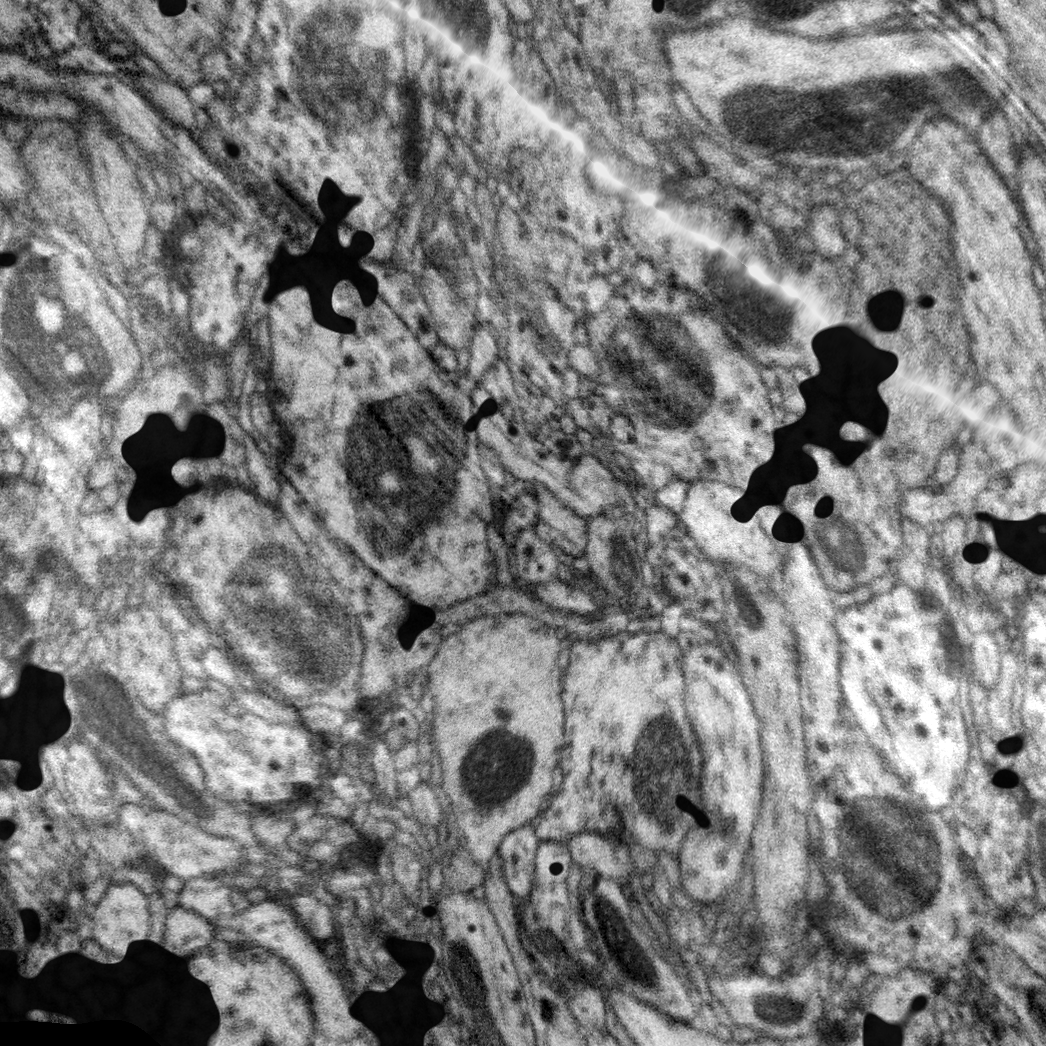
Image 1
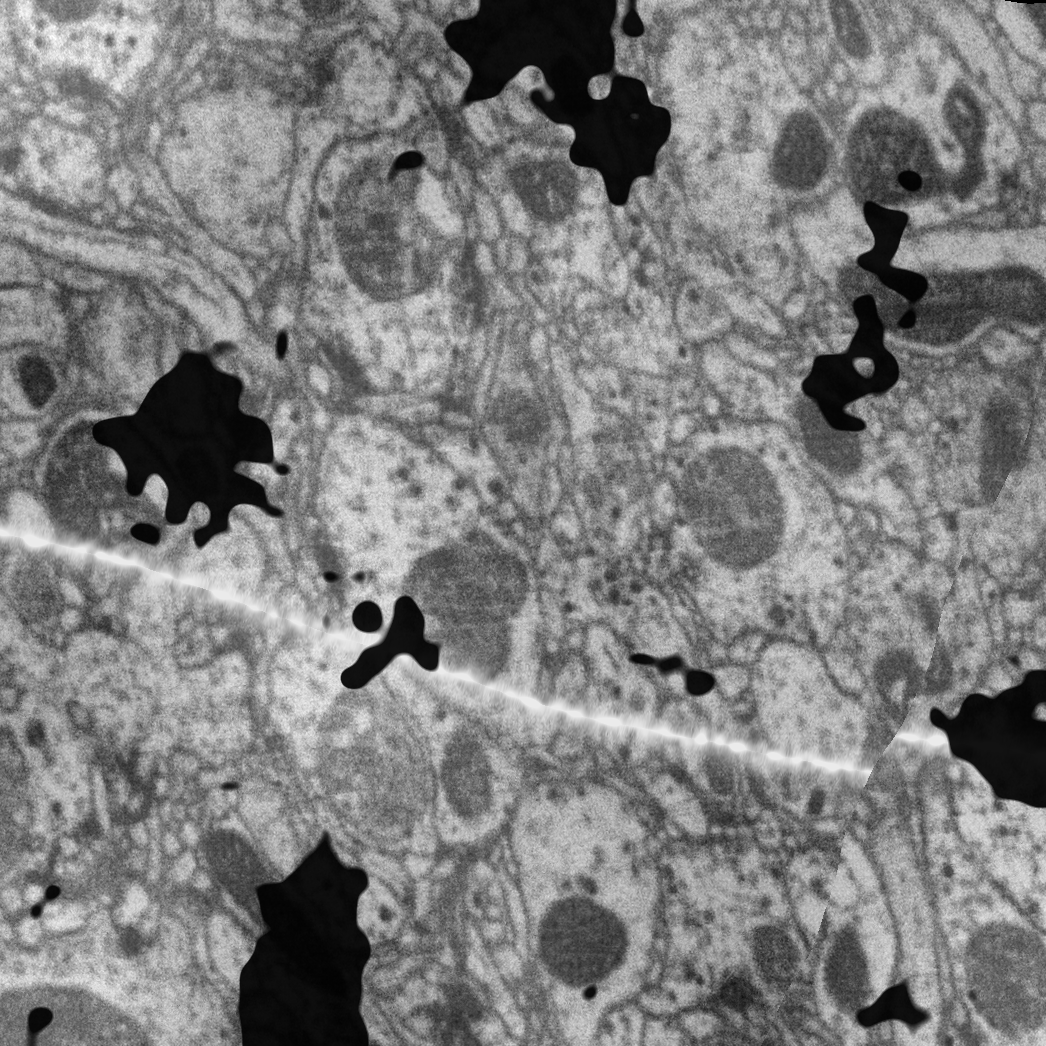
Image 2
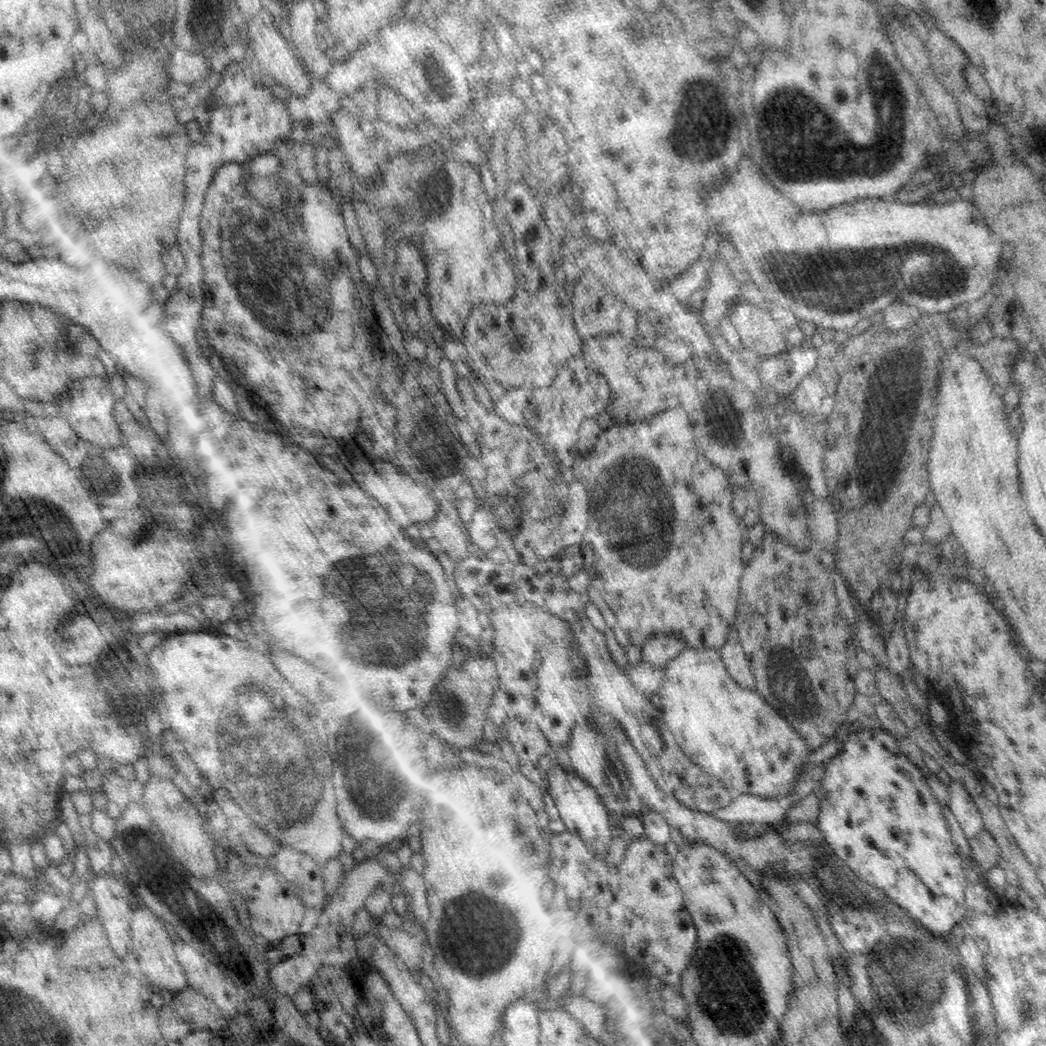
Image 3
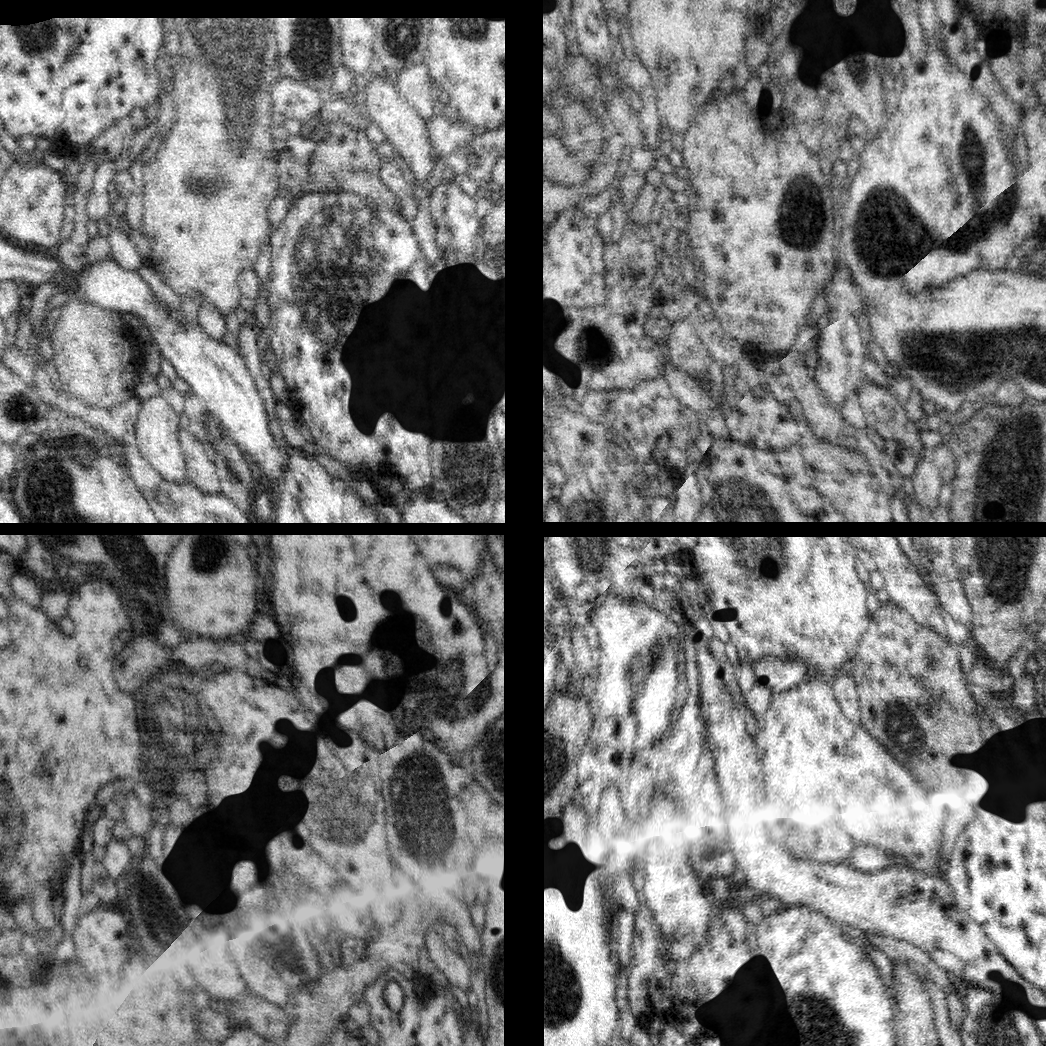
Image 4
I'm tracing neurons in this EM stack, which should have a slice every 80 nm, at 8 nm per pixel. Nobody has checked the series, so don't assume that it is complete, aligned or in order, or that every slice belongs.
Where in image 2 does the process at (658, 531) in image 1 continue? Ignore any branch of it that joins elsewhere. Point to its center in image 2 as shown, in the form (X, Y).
(732, 679)

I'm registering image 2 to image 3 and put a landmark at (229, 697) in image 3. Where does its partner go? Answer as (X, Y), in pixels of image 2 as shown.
(337, 709)

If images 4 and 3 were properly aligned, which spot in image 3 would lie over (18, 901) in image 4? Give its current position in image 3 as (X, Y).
(24, 873)

